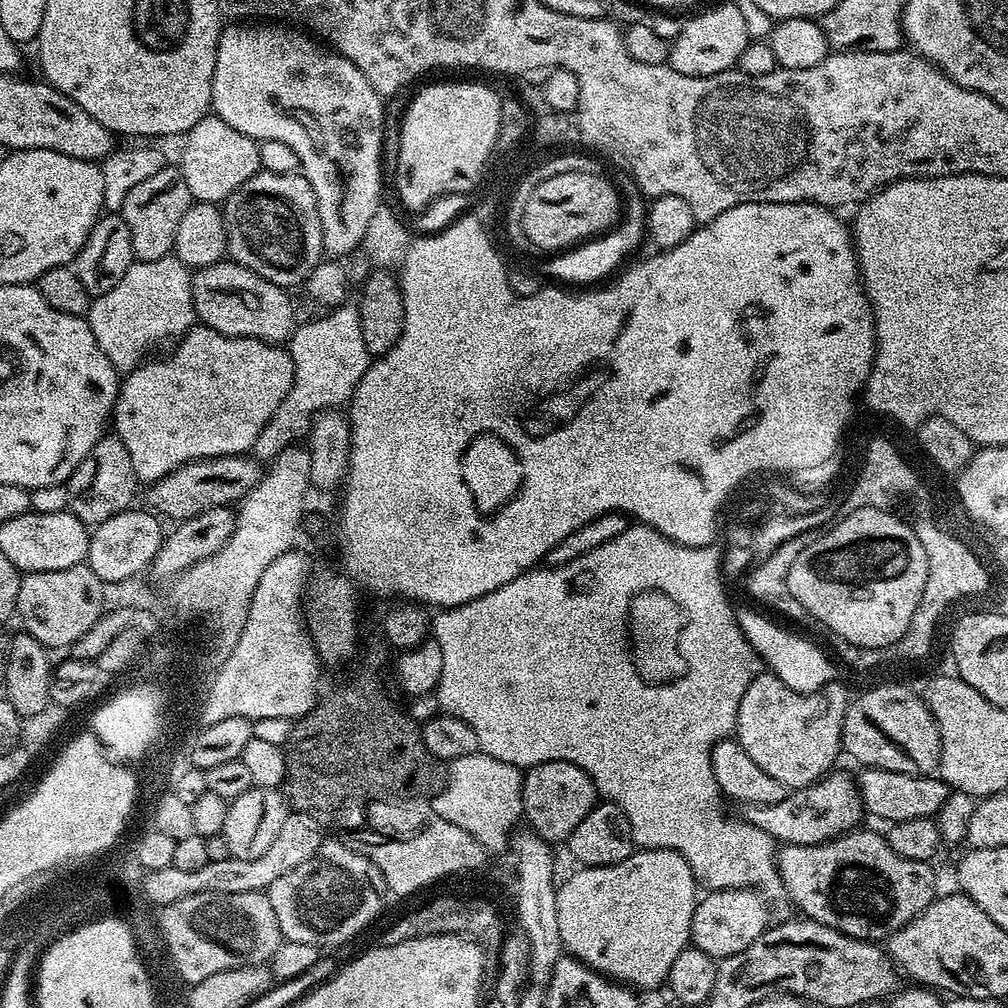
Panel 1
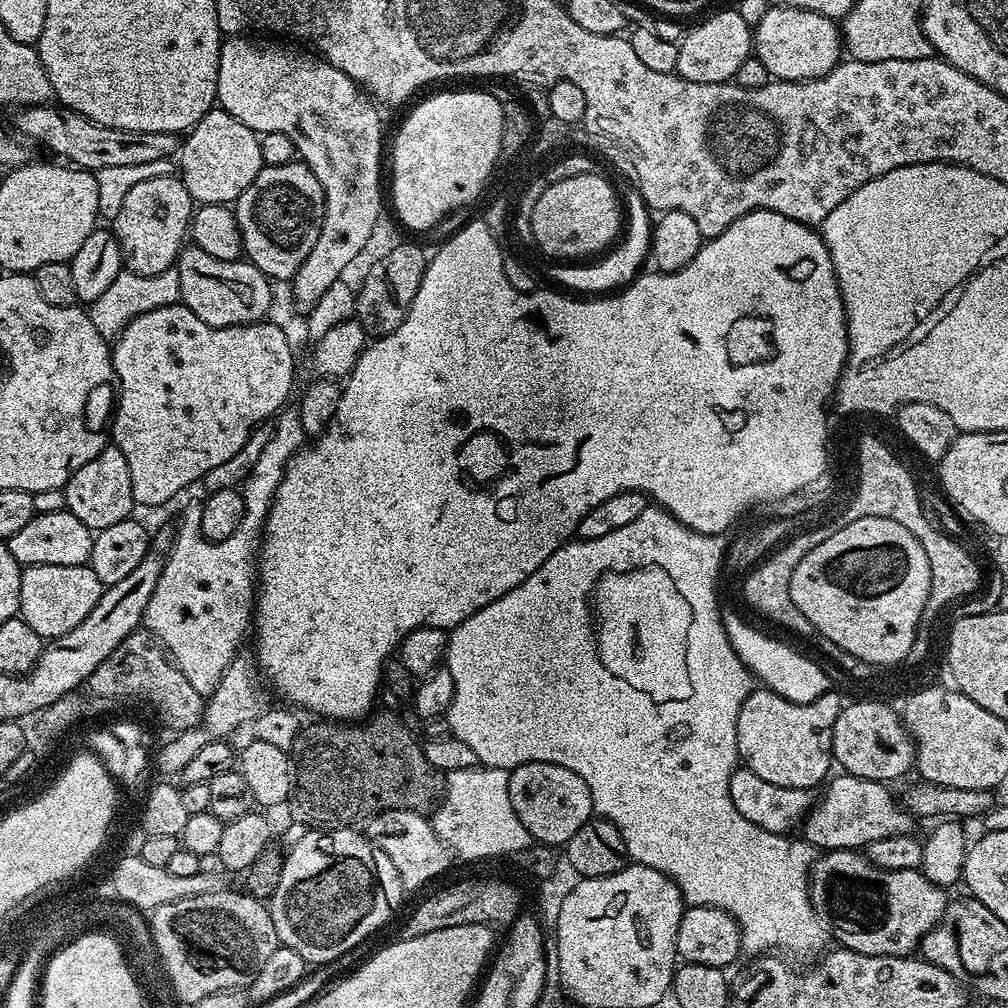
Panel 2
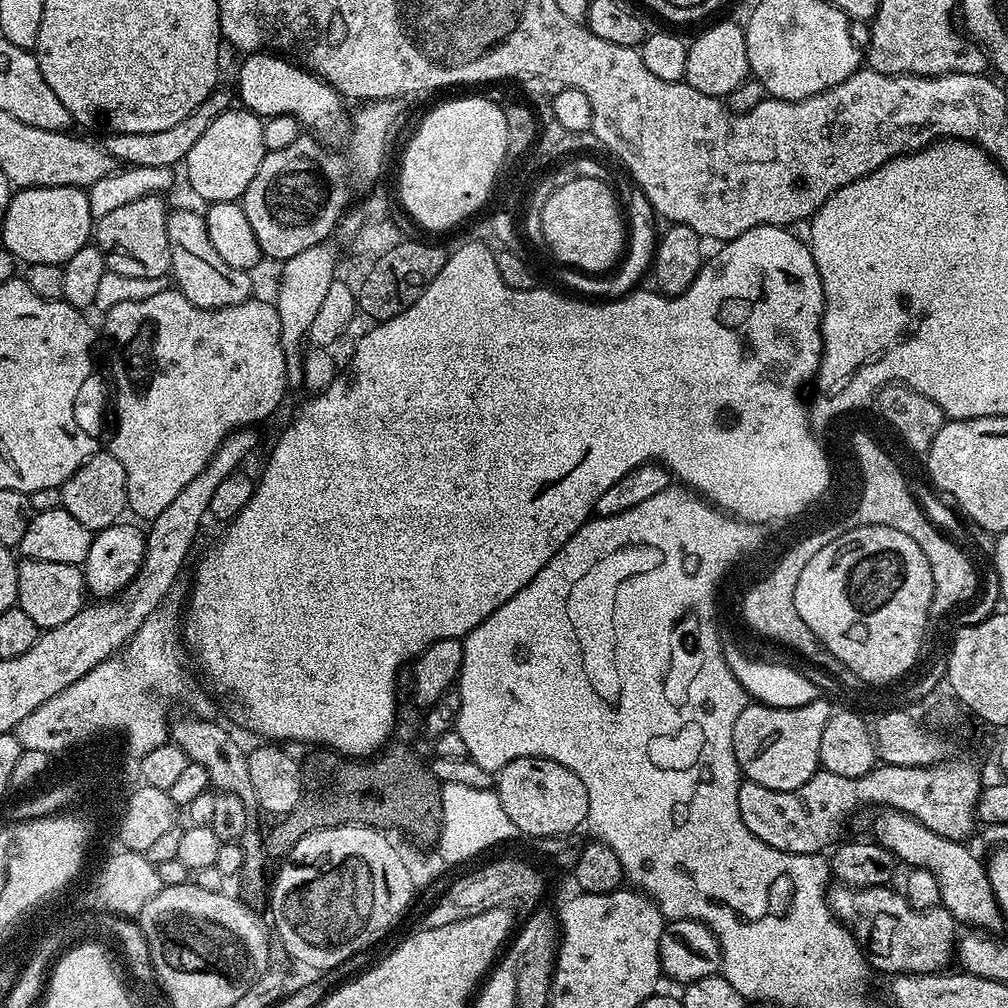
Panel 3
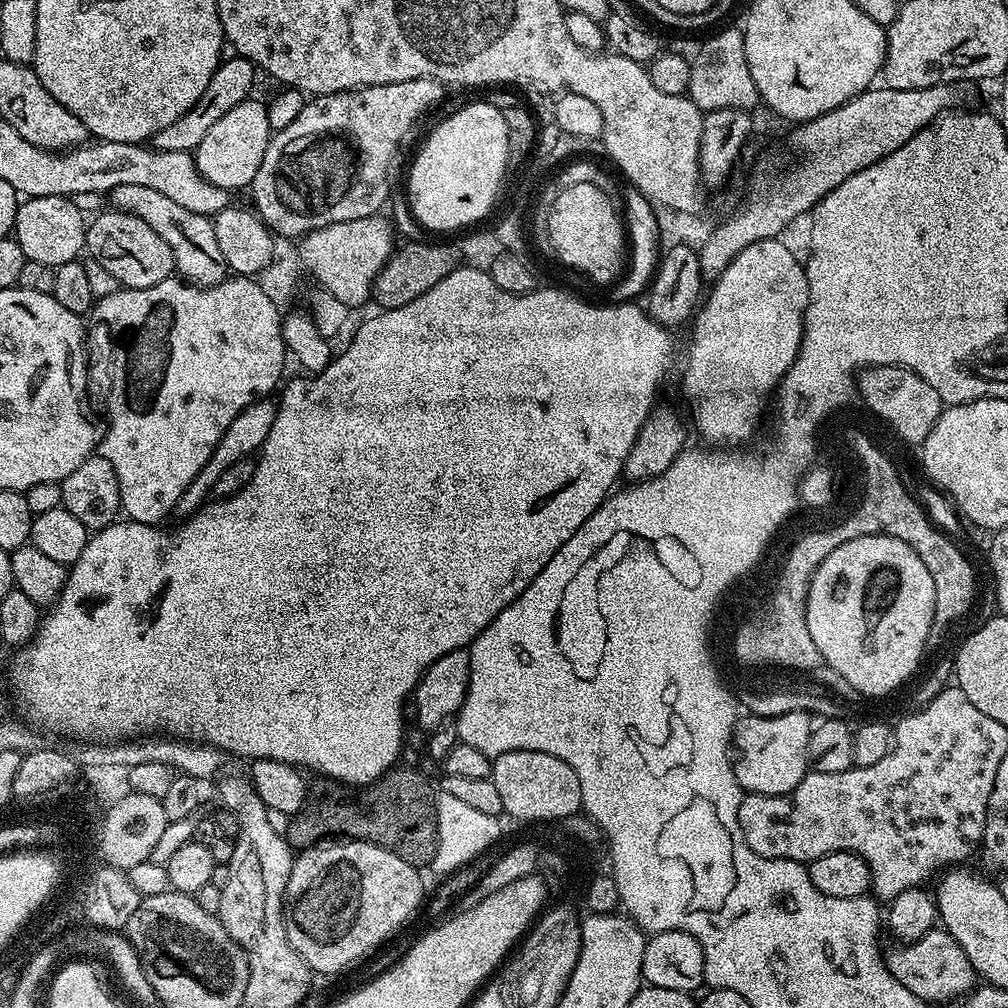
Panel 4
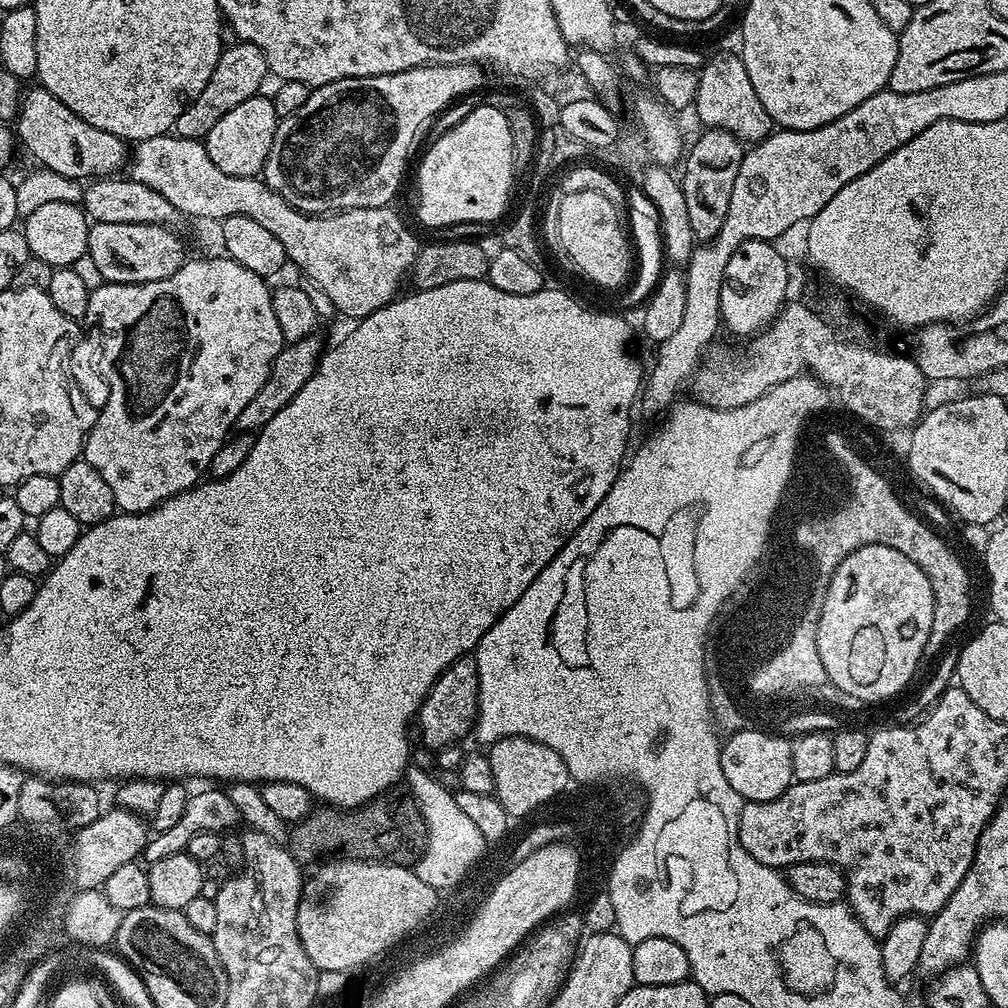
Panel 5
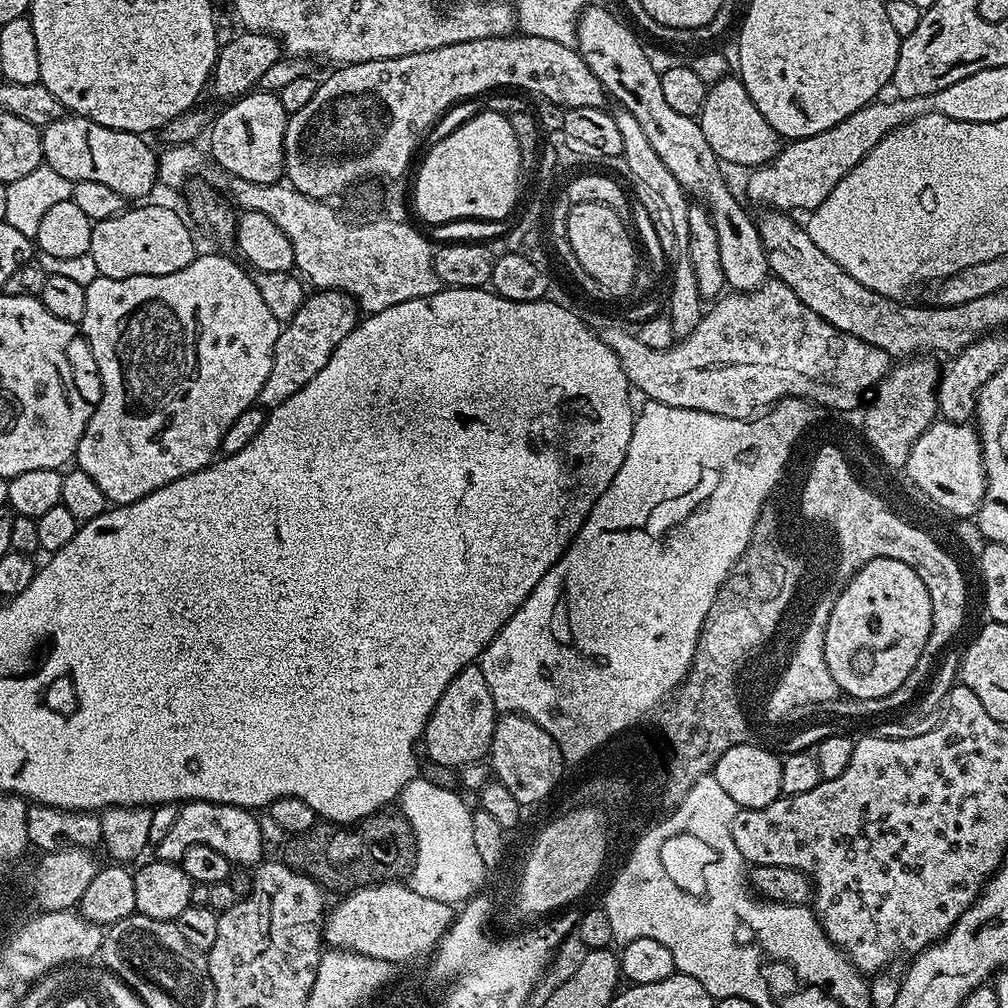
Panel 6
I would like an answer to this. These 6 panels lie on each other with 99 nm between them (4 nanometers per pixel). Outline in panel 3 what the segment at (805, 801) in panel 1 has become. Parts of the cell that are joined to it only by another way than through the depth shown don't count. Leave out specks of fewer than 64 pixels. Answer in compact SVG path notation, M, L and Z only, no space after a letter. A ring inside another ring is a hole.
M880 810L872 820L871 839L896 855L897 861L908 863L912 868L927 868L936 876L940 891L940 904L964 926L976 930L996 930L1002 923L1000 907L988 877L988 869L983 859L979 860L967 847L967 843L950 838L942 838L942 834L934 834L922 822L918 822L905 812Z

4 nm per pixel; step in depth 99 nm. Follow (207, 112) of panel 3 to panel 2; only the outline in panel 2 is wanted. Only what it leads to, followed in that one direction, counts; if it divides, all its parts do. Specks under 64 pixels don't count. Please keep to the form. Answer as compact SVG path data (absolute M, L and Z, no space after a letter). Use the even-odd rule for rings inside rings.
M56 102L20 108L17 113L11 127L21 137L29 141L37 140L42 147L49 148L56 155L53 157L93 174L110 166L145 165L146 162L175 157L182 143L181 137L175 132L118 130L102 126Z

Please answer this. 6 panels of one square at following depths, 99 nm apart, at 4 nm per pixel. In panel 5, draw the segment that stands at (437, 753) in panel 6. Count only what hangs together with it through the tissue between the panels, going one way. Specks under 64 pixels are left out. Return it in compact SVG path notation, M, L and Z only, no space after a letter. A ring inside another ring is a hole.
M475 655L458 658L436 679L436 685L428 691L428 696L420 704L420 736L431 750L439 750L455 745L464 735L471 733L476 719L478 694L478 666Z

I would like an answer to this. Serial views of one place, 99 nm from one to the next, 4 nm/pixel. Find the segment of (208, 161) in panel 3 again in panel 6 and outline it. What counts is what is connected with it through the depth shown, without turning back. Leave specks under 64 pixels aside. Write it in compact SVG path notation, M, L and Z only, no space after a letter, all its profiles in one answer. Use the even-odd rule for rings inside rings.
M253 90L229 103L220 117L210 124L212 136L212 156L220 168L225 168L229 177L249 180L259 184L275 184L284 176L284 135L290 113L282 106L279 95L274 92Z

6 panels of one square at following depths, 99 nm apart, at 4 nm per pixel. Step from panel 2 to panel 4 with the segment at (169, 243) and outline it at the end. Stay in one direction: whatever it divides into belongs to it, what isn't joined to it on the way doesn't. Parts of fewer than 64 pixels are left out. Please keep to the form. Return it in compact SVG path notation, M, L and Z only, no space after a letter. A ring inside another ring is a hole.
M104 210L93 215L84 233L84 243L87 255L106 266L106 270L126 288L158 286L158 282L169 279L176 272L176 255L170 246L134 214Z

